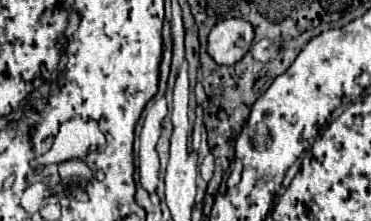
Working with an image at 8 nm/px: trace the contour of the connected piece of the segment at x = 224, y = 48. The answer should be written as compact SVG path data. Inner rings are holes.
M225 19L209 33L207 53L219 65L235 65L253 43L253 27L245 19Z

